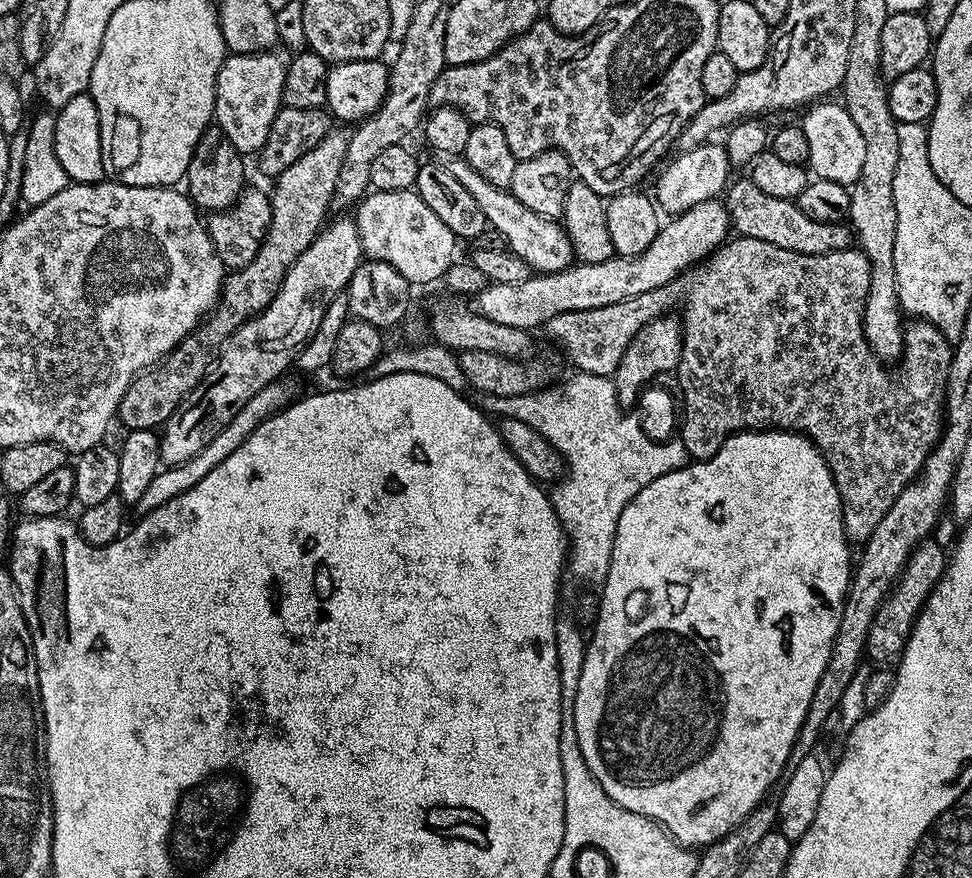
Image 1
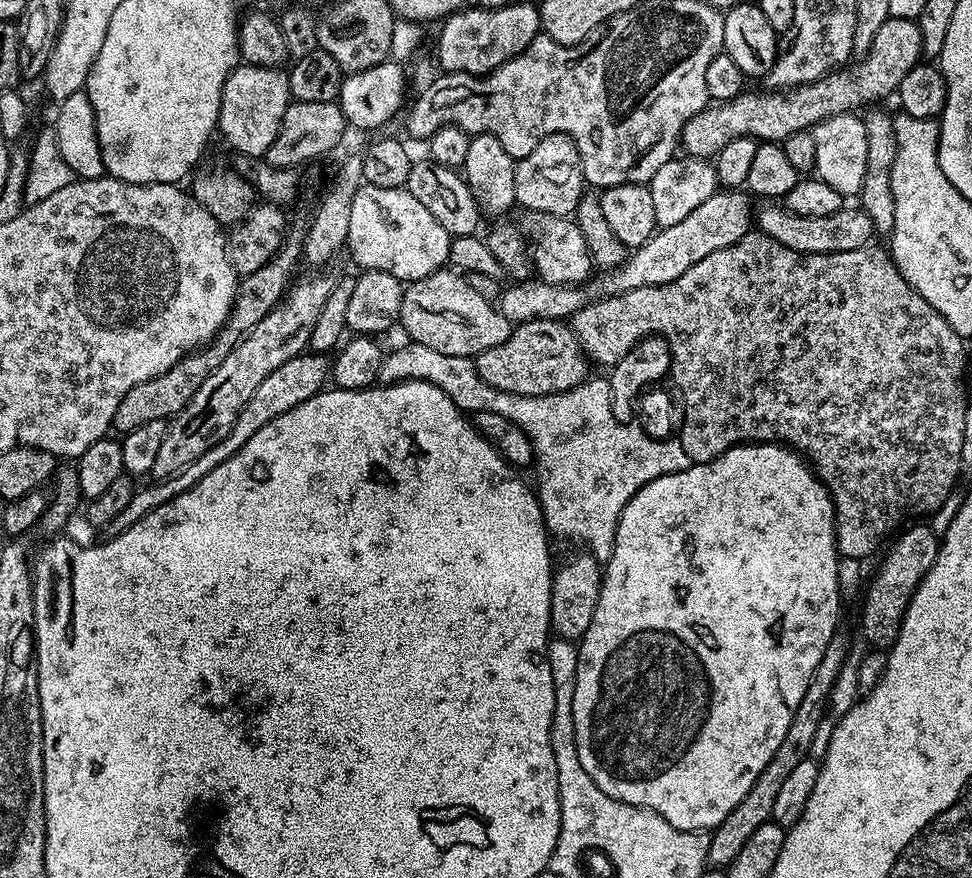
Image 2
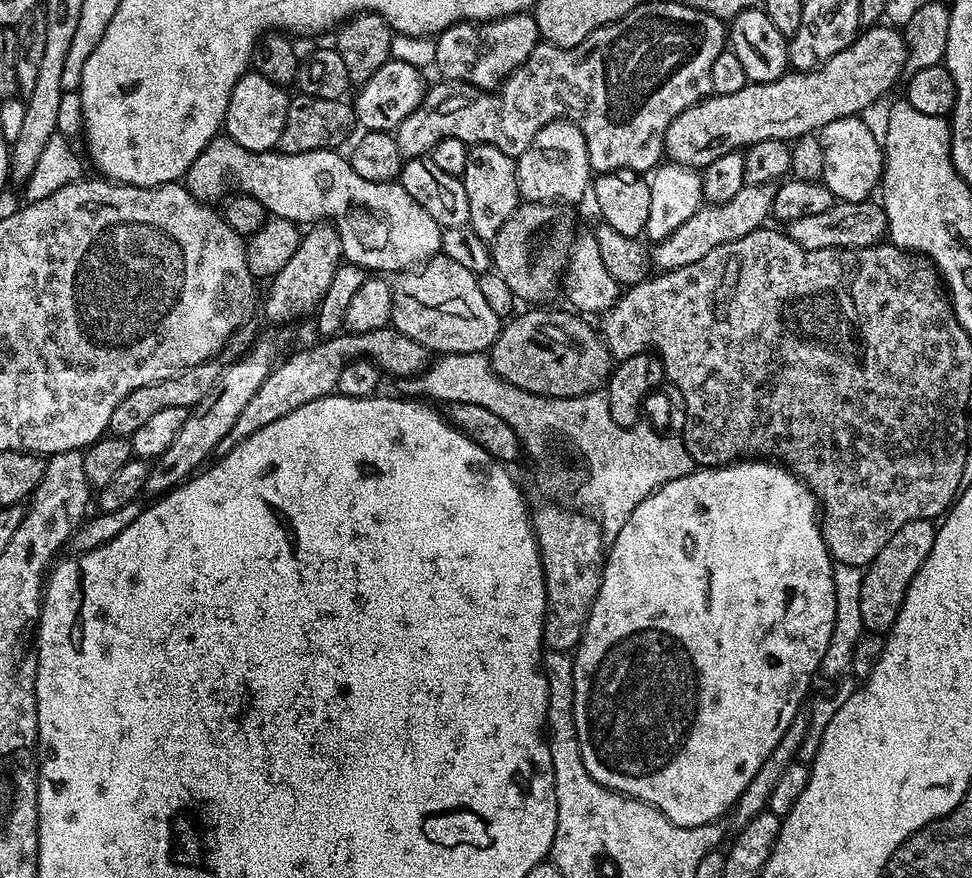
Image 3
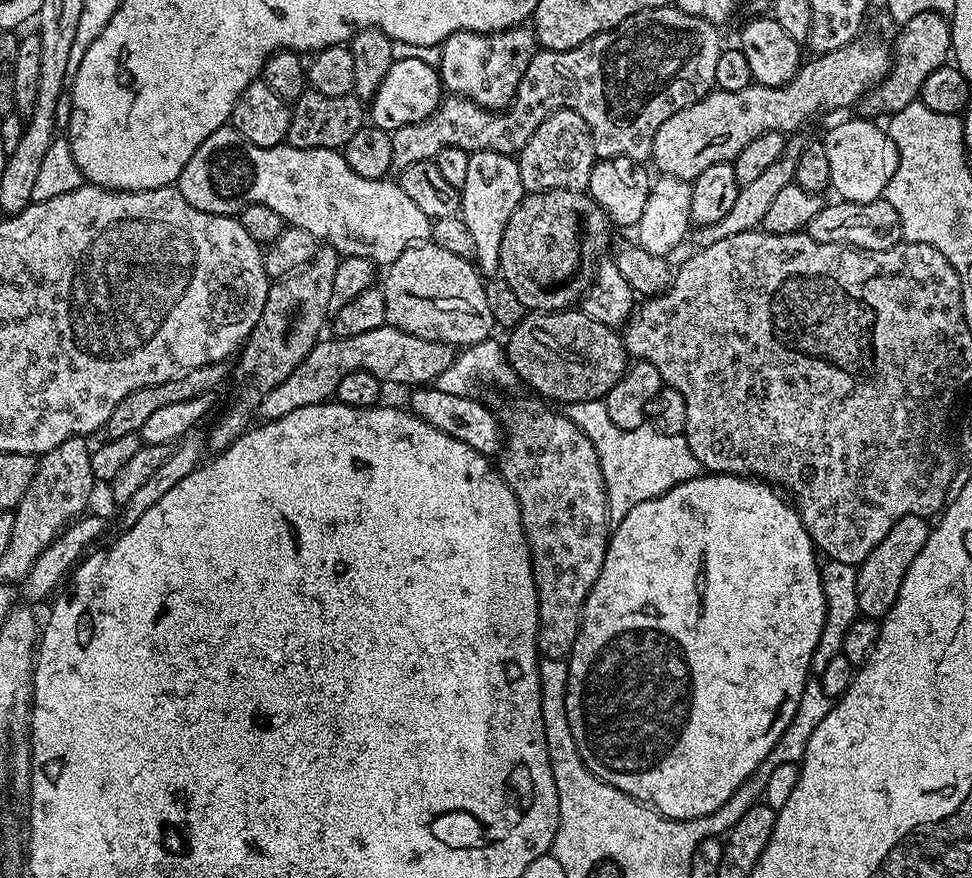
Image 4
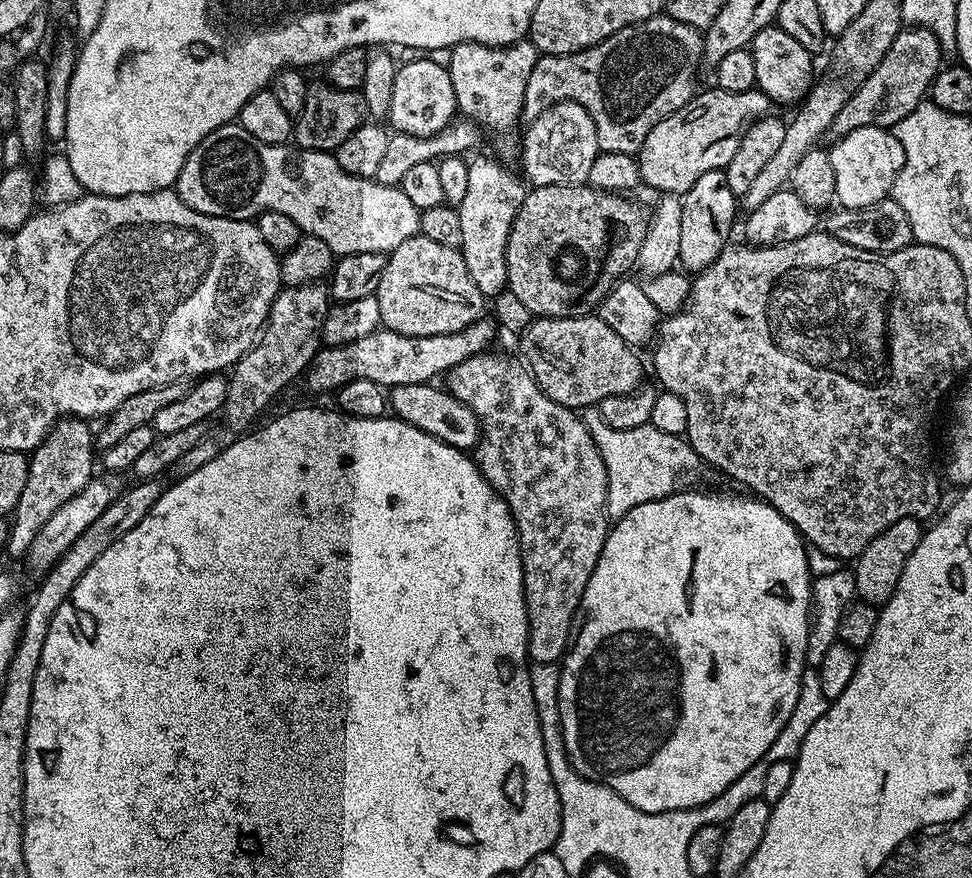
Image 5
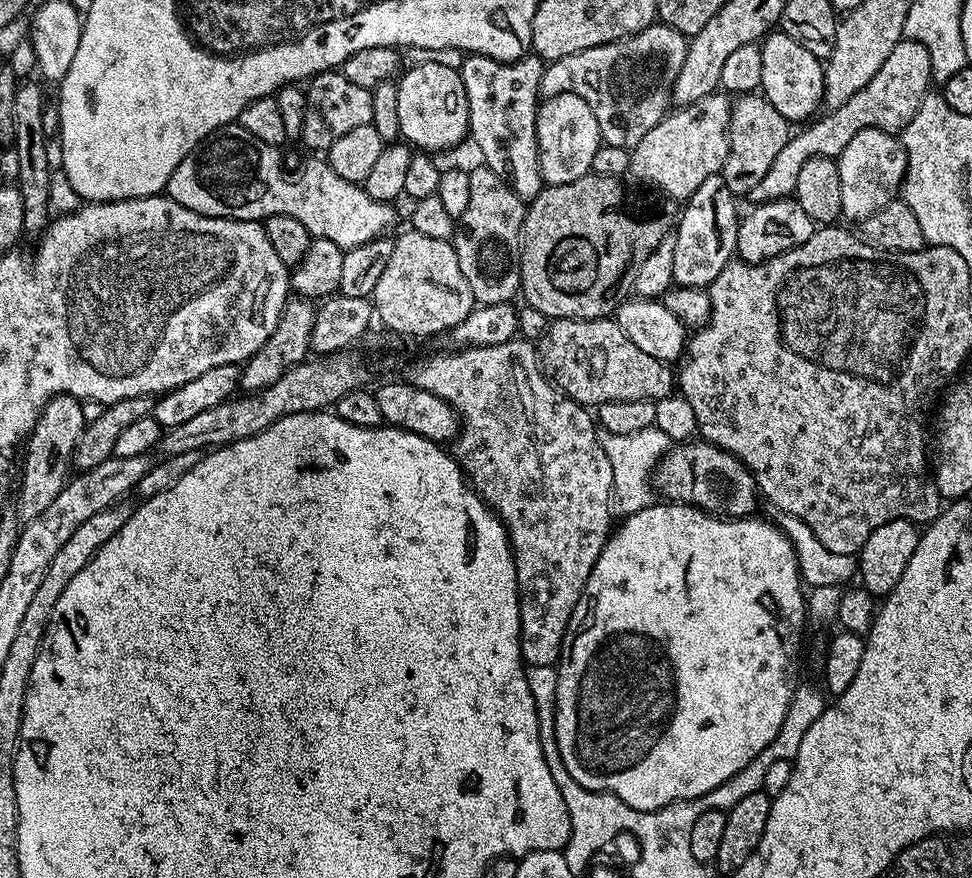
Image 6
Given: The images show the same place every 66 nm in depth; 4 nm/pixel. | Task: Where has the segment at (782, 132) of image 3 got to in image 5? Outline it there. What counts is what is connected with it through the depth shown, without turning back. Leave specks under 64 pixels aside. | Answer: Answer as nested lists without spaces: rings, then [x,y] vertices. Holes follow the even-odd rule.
[[[709,86],[705,92],[697,91],[686,106],[658,122],[646,134],[646,142],[638,153],[641,181],[657,188],[660,194],[688,192],[702,174],[727,168],[746,129],[755,120],[769,115],[768,107],[768,96],[759,90],[731,92]]]

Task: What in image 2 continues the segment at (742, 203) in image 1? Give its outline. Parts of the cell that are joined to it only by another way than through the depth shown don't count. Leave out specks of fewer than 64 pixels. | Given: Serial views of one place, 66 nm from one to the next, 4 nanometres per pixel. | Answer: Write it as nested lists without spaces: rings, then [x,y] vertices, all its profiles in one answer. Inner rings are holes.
[[[783,206],[777,208],[759,209],[759,231],[765,236],[774,238],[774,242],[782,242],[790,250],[798,250],[806,254],[834,254],[846,250],[858,250],[869,243],[874,236],[874,229],[870,218],[859,206],[845,206],[834,214],[826,214],[822,218],[802,218],[798,214],[788,211]]]

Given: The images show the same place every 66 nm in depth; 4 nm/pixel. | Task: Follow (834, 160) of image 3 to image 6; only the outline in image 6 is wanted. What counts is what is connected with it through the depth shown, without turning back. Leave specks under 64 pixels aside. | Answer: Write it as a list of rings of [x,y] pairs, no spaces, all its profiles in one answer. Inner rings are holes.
[[[867,128],[850,138],[836,165],[838,178],[842,178],[842,213],[853,222],[859,222],[882,210],[882,206],[889,204],[901,191],[904,172],[908,168],[908,156],[903,143],[893,133]]]

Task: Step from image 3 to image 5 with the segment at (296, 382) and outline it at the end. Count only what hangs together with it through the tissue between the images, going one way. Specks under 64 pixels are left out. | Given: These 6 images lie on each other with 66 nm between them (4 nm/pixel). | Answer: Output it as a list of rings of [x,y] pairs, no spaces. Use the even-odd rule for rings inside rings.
[[[492,318],[478,319],[454,334],[407,336],[377,330],[346,346],[321,347],[306,371],[308,388],[312,392],[332,394],[354,378],[370,378],[370,382],[378,382],[385,390],[411,384],[427,384],[435,381],[435,376],[443,377],[451,368],[458,366],[458,362],[466,362],[466,358],[474,358],[491,349],[488,347],[495,342],[496,332],[498,324]]]

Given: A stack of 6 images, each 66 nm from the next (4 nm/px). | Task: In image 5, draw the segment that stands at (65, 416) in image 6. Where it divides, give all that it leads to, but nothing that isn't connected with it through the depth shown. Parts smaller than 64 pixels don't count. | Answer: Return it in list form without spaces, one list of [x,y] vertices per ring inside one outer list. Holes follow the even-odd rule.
[[[61,418],[48,431],[48,437],[28,456],[26,487],[22,498],[18,498],[16,509],[10,514],[10,531],[6,551],[12,556],[27,557],[28,548],[34,542],[38,530],[54,515],[62,502],[70,502],[94,475],[92,452],[94,432],[88,429],[89,421],[84,418]]]

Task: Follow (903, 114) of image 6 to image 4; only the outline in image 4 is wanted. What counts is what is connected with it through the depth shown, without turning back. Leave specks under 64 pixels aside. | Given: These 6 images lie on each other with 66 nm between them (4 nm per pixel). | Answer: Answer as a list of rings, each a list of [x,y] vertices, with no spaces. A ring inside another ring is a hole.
[[[923,12],[914,14],[914,18],[903,21],[899,25],[900,33],[896,36],[896,44],[891,45],[892,65],[881,84],[876,85],[862,101],[865,113],[884,112],[891,114],[902,110],[902,106],[910,106],[920,98],[922,82],[926,82],[929,74],[934,74],[938,66],[949,63],[952,50],[952,25],[949,17],[942,12]]]

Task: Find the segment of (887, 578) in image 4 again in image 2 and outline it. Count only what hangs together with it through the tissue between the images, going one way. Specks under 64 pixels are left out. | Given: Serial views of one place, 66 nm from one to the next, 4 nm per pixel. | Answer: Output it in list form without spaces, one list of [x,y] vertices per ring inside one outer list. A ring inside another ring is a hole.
[[[912,524],[894,540],[887,545],[888,553],[885,554],[876,577],[867,581],[866,591],[862,596],[864,606],[860,610],[859,635],[876,650],[891,648],[898,638],[902,618],[910,606],[910,598],[914,598],[914,592],[918,590],[922,578],[926,578],[938,558],[941,537],[928,524]]]

